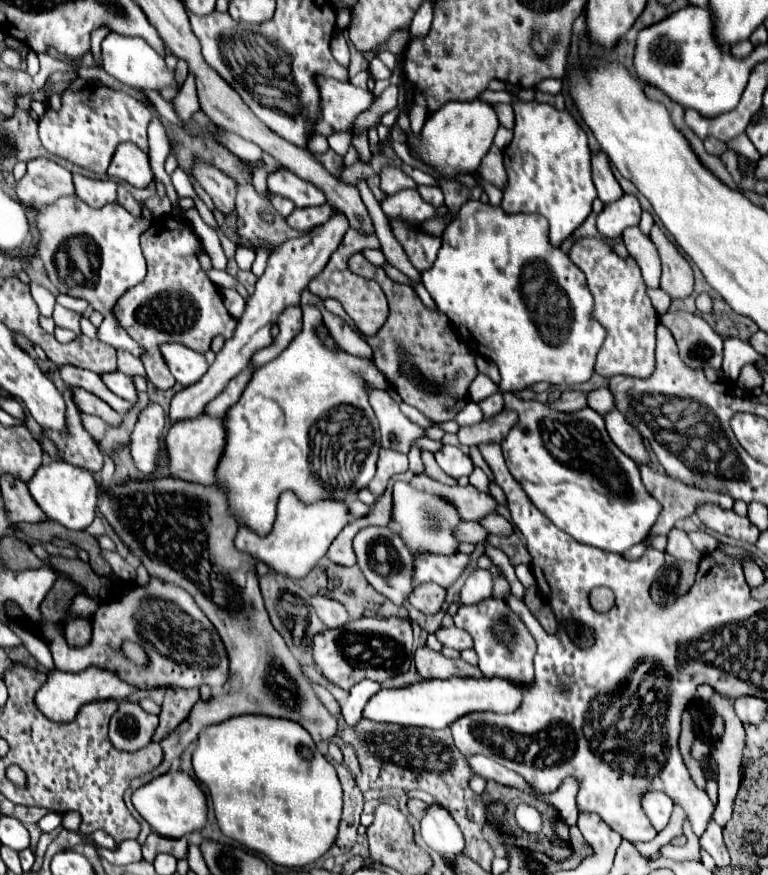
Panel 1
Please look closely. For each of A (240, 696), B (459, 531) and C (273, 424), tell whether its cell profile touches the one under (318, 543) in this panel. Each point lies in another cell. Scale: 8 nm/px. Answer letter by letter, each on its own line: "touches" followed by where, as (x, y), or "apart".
A: touches (242, 550)
B: apart
C: touches (277, 505)

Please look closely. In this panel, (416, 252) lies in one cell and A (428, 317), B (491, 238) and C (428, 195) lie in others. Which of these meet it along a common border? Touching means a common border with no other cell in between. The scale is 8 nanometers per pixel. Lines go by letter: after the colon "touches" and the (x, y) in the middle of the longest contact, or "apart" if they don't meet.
A: apart
B: touches (436, 257)
C: apart

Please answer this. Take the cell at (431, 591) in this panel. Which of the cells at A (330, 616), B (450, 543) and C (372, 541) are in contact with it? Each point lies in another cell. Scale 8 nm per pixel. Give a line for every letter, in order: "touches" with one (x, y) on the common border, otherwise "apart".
A: apart
B: apart
C: touches (410, 592)

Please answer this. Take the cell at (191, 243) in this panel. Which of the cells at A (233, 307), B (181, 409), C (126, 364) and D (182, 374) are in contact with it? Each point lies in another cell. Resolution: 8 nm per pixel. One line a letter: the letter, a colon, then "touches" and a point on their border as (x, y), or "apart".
A: touches (225, 306)
B: touches (233, 331)
C: touches (143, 366)
D: touches (166, 363)

